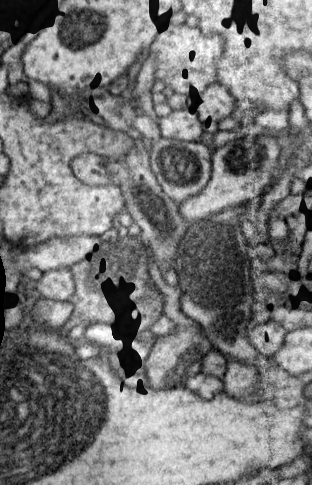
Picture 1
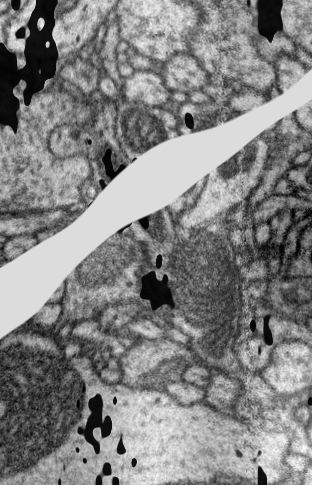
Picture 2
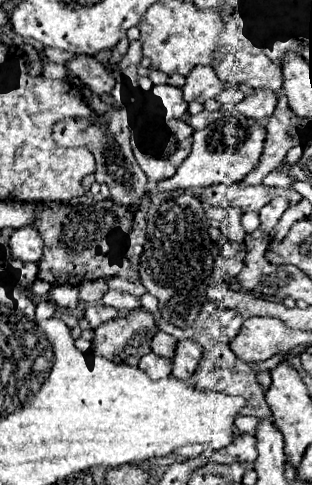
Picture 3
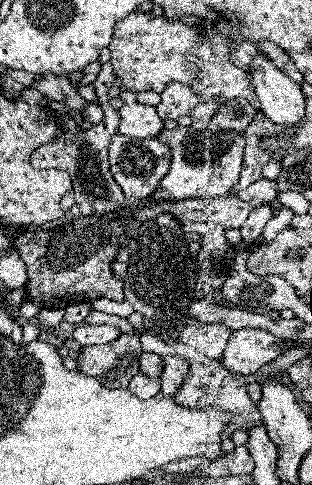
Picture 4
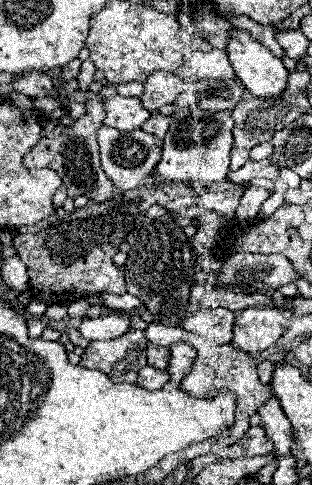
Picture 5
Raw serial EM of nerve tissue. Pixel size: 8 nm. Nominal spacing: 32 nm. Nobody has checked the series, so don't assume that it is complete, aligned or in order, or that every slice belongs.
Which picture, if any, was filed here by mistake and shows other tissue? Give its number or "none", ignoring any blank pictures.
none

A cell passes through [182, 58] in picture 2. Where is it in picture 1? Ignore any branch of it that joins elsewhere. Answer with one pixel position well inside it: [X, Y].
[215, 104]

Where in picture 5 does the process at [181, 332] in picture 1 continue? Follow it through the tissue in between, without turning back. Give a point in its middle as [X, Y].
[122, 358]

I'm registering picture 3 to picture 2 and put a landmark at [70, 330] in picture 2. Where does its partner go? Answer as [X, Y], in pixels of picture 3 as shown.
[44, 293]

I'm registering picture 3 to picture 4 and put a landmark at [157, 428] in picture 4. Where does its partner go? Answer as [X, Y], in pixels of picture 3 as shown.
[164, 411]

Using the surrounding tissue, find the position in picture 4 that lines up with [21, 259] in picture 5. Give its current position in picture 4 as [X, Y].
[21, 257]

